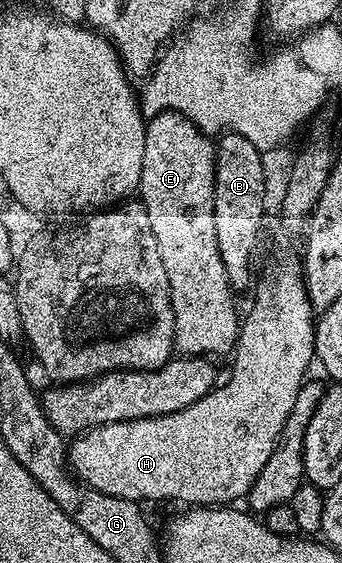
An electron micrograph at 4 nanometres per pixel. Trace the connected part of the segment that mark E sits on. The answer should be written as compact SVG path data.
M158 113L146 122L145 155L141 159L137 193L149 211L149 223L153 226L153 235L157 235L157 251L161 251L161 263L165 263L165 275L169 279L171 307L175 316L175 349L189 357L230 354L235 348L241 324L241 317L235 314L236 294L217 251L215 147L216 142L200 126L179 113Z

